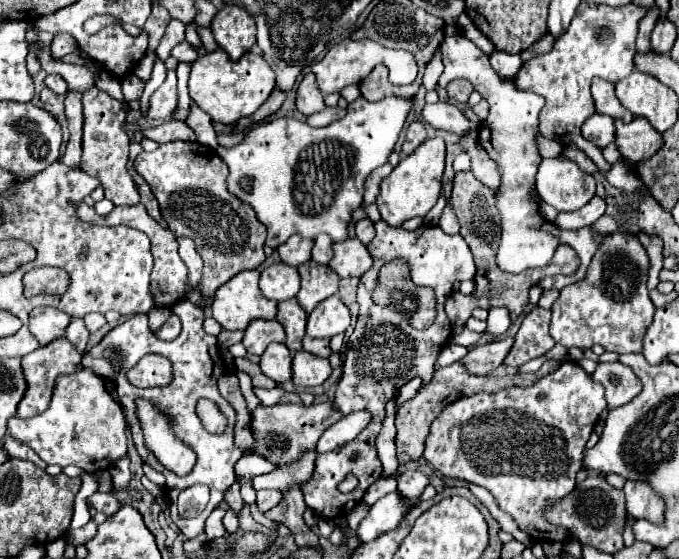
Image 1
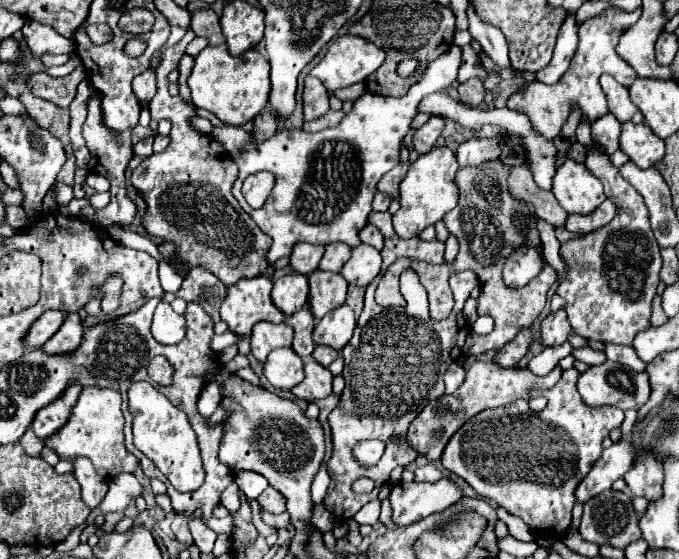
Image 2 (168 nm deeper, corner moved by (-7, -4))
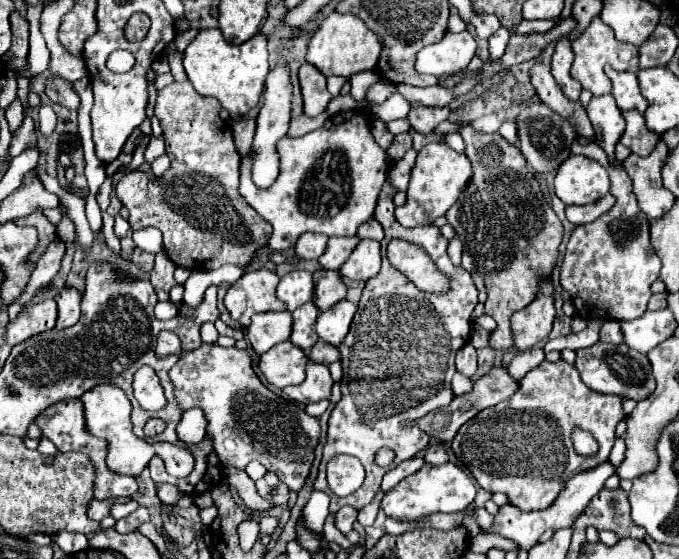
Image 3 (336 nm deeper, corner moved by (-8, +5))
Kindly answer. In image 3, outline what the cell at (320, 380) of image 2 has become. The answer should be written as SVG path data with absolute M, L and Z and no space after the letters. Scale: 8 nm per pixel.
M311 361L307 365L307 379L301 385L285 387L283 393L295 403L309 405L309 403L315 403L321 399L329 399L331 387L333 387L333 379L329 375L329 367Z

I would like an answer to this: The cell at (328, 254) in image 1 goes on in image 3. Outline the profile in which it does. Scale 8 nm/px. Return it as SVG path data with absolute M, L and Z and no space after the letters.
M331 237L329 243L327 243L325 253L319 259L321 267L339 271L339 267L349 259L349 255L353 253L357 243L359 243L357 237Z

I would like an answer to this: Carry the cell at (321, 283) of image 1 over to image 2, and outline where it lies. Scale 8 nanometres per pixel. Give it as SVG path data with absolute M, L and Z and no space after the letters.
M314 270L310 276L310 296L308 304L312 314L320 320L324 314L330 310L338 308L346 300L346 288L348 282L342 278L338 272L324 272L324 270Z

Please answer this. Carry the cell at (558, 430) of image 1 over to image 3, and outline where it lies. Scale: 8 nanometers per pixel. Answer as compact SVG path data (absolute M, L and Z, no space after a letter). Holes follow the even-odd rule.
M543 361L519 381L519 389L511 399L483 409L479 415L475 415L475 419L467 421L455 435L451 447L457 459L473 473L473 477L485 491L505 493L509 497L509 503L519 507L521 511L539 511L547 509L555 501L555 497L573 475L593 469L609 459L609 451L615 443L615 427L623 417L625 413L621 409L619 395L603 395L587 389L585 383L579 379L579 371L565 361ZM575 425L591 431L599 441L599 453L595 457L579 457L575 453L569 441L571 429Z

